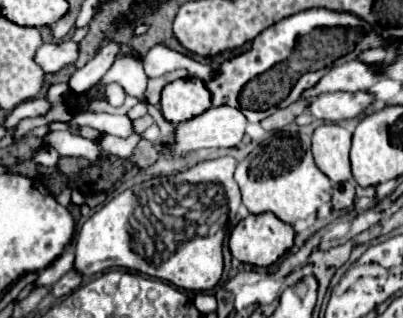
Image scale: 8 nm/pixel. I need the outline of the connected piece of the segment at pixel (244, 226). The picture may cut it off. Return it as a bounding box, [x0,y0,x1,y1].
[228,213,294,267]

